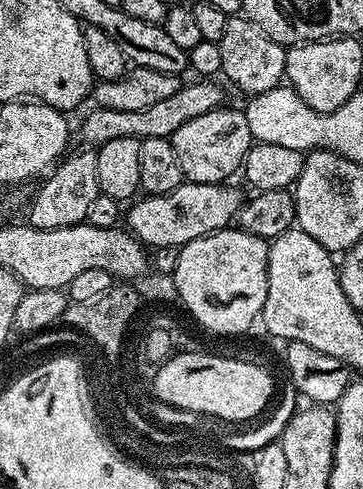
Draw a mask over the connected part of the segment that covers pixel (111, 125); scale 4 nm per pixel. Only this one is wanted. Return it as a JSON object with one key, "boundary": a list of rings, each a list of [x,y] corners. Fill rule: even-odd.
{"boundary":[[[194,80],[191,86],[179,85],[176,96],[168,96],[168,100],[160,100],[160,104],[148,104],[147,109],[137,112],[117,112],[111,109],[95,107],[85,118],[80,130],[87,147],[103,146],[108,140],[121,138],[169,138],[180,128],[180,124],[188,124],[188,120],[196,120],[196,116],[204,116],[204,112],[212,112],[223,105],[222,90],[214,80]]]}

